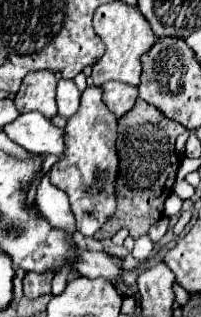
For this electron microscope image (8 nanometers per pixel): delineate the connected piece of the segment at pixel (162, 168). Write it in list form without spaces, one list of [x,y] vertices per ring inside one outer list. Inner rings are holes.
[[[138,99],[136,105],[120,117],[118,121],[118,157],[120,157],[120,175],[118,175],[118,211],[106,221],[106,227],[94,235],[96,239],[110,239],[116,231],[126,227],[130,237],[138,239],[148,235],[148,229],[162,217],[164,201],[172,193],[176,181],[176,171],[180,167],[180,157],[174,151],[176,137],[184,133],[182,123],[168,119],[154,105]]]

